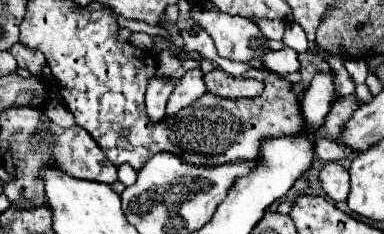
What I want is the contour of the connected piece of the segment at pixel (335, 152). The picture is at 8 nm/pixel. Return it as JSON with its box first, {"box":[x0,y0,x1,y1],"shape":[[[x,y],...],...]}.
{"box":[314,139,353,162],"shape":[[[320,139],[318,141],[318,144],[316,144],[314,151],[318,158],[323,160],[324,162],[335,160],[338,161],[344,158],[351,157],[351,155],[353,154],[349,147],[339,145],[338,143],[328,139]]]}

